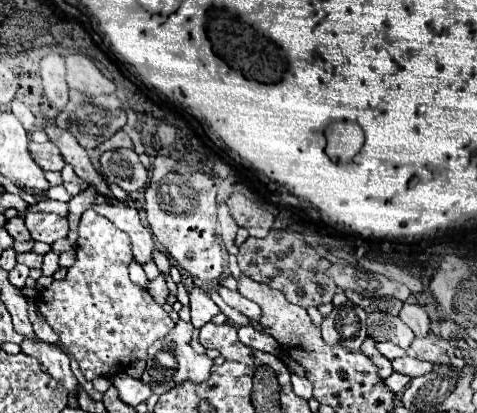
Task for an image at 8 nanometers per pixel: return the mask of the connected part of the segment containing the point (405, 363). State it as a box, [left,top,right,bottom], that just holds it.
[392,356,434,378]

